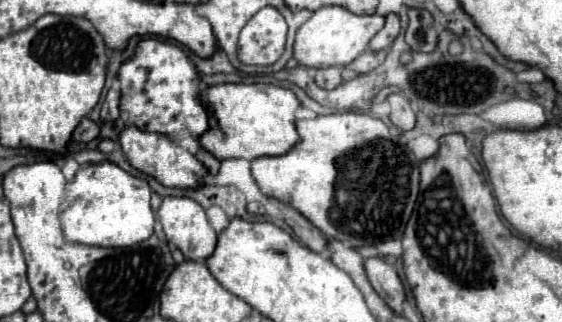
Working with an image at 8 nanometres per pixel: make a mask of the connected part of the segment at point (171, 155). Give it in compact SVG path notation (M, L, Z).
M126 126L118 138L122 152L126 156L126 160L140 172L156 178L160 184L170 186L170 188L196 188L198 180L202 176L206 176L206 168L202 166L202 162L196 160L196 156L192 156L186 148L176 146L168 136L160 134L160 132L144 132L136 126Z

